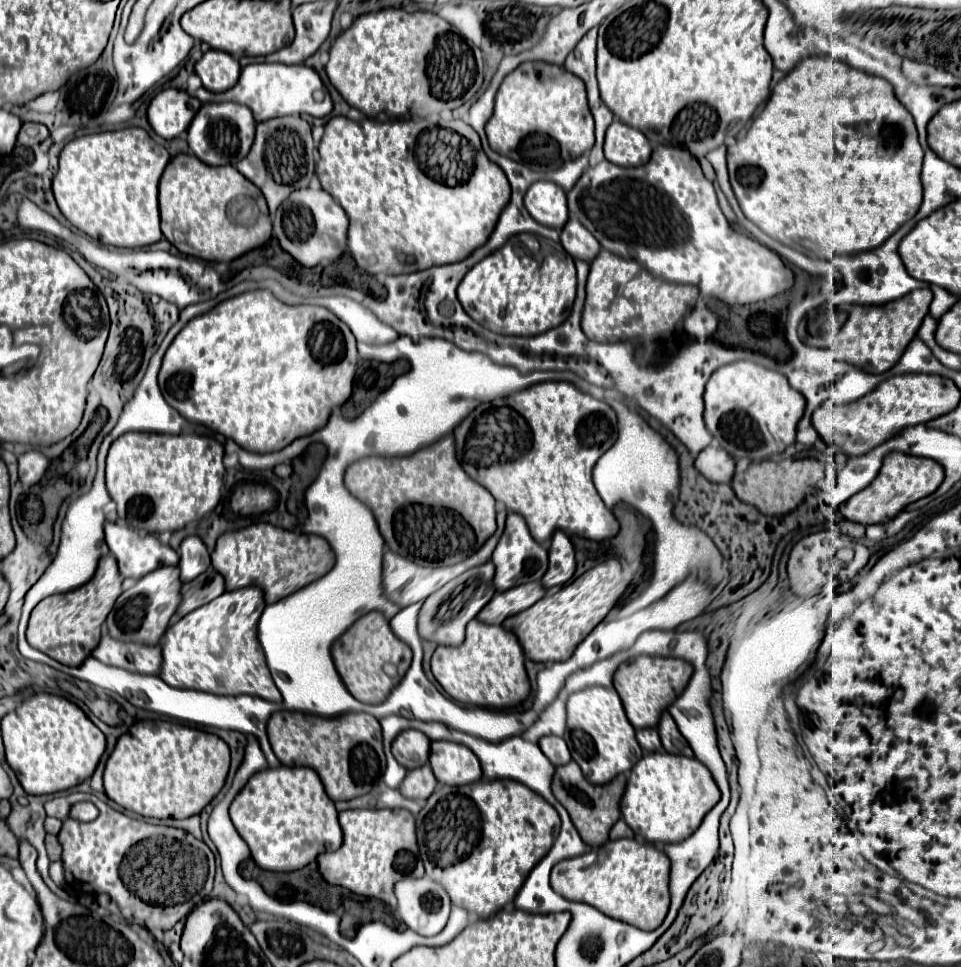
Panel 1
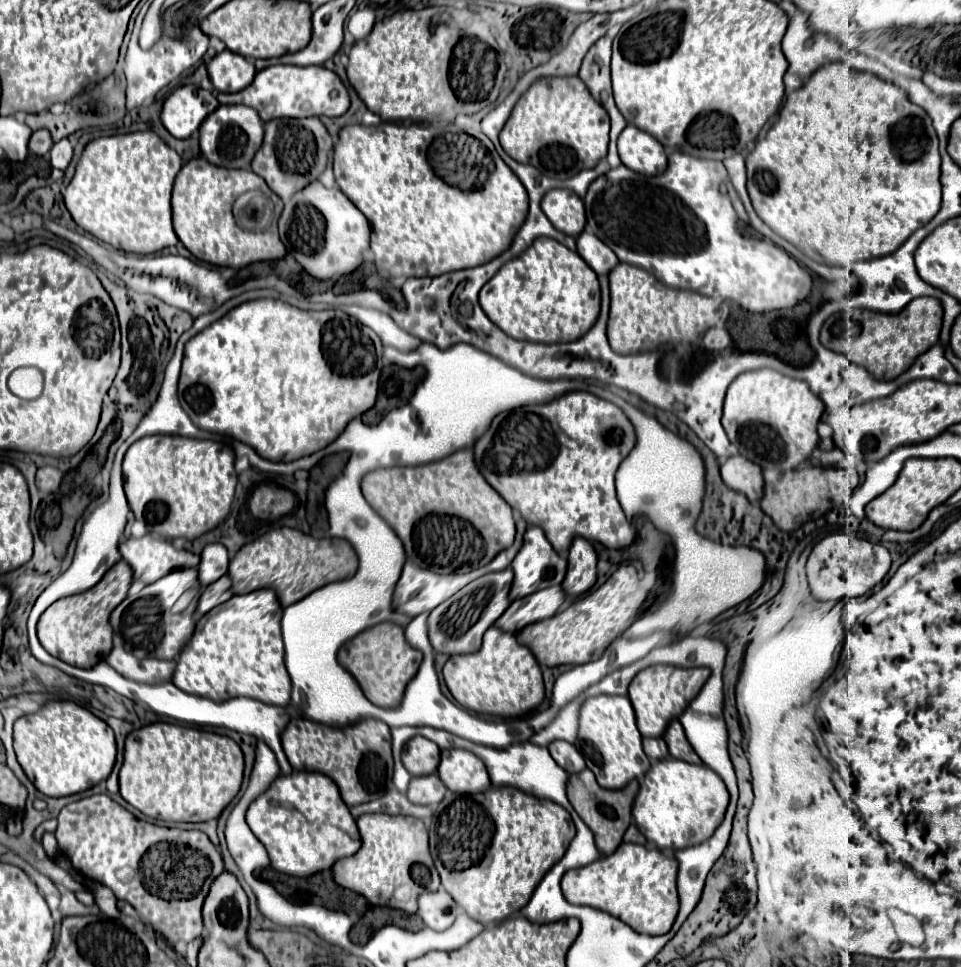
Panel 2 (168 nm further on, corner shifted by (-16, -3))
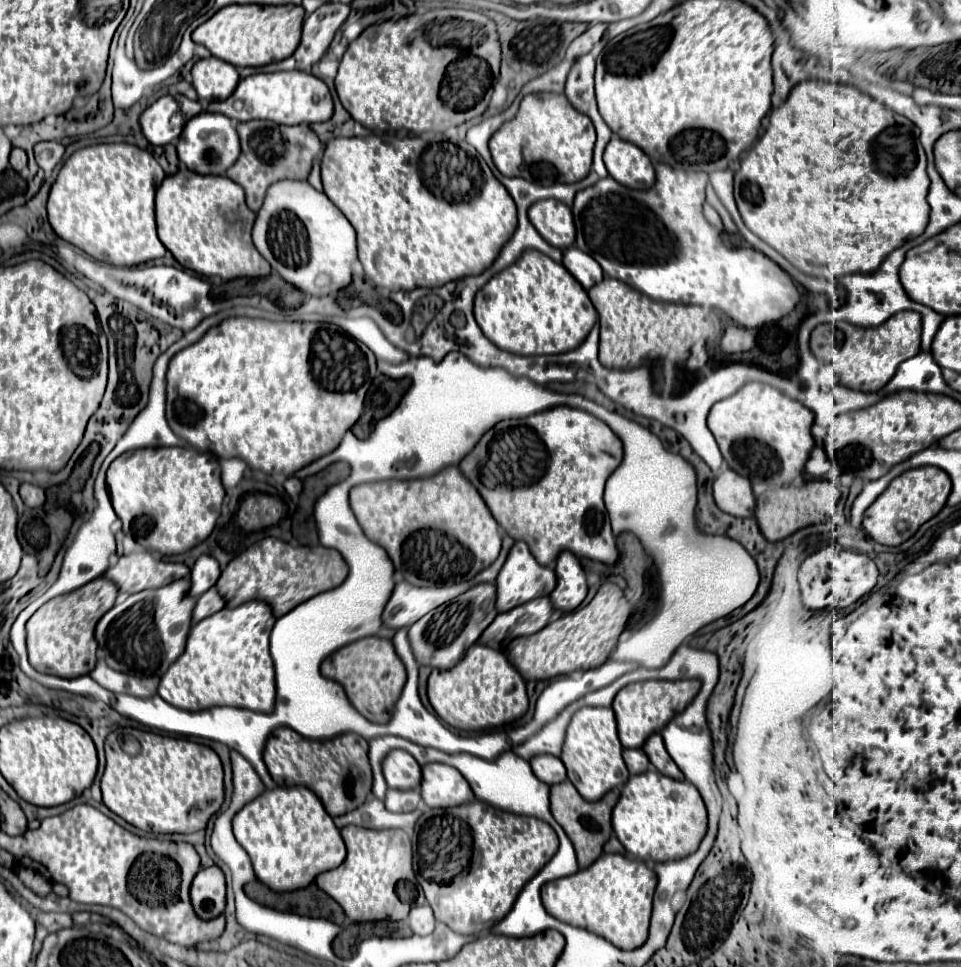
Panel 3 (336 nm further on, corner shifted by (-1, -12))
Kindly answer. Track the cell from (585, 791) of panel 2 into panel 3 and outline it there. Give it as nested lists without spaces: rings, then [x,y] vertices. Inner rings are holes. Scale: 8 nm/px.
[[[565,781],[565,783],[559,783],[557,787],[551,787],[551,813],[553,813],[555,821],[569,835],[569,839],[577,851],[577,859],[579,859],[581,869],[595,863],[595,859],[603,853],[603,845],[607,843],[607,839],[611,837],[611,831],[613,831],[611,811],[615,807],[617,799],[619,799],[619,789],[611,789],[609,795],[605,795],[603,799],[589,803],[579,795],[579,791],[575,789],[575,785],[571,781]]]

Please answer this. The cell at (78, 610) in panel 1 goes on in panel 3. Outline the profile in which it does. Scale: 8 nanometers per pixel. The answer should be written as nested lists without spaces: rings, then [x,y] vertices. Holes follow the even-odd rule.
[[[97,577],[89,585],[75,589],[63,597],[55,597],[39,607],[27,621],[27,651],[29,663],[41,671],[57,677],[81,677],[95,667],[95,625],[115,605],[117,587],[105,577]]]

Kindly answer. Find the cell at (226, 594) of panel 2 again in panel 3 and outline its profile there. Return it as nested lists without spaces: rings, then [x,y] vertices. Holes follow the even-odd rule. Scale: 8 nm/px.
[[[211,587],[209,591],[205,591],[205,593],[197,599],[197,605],[195,605],[195,609],[193,609],[193,623],[197,623],[197,621],[201,621],[201,619],[205,619],[205,617],[209,617],[209,615],[213,615],[213,613],[217,613],[217,611],[221,611],[223,607],[225,607],[225,601],[223,601],[221,595],[217,593],[217,589]]]

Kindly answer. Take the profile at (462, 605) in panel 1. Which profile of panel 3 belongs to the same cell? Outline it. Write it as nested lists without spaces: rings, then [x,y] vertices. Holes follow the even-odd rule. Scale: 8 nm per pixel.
[[[479,583],[459,597],[429,611],[409,627],[409,643],[419,665],[431,665],[437,669],[449,669],[465,651],[479,639],[479,635],[497,617],[495,611],[495,583]]]

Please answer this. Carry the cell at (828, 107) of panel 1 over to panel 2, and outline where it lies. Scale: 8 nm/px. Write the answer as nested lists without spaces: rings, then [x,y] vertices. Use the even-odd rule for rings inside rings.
[[[832,62],[816,70],[808,78],[808,82],[800,88],[788,94],[778,122],[768,130],[764,140],[756,142],[756,148],[746,158],[748,168],[748,194],[752,200],[752,206],[756,214],[782,238],[786,238],[790,244],[794,244],[800,252],[804,252],[808,258],[816,262],[824,262],[828,266],[844,266],[852,268],[858,260],[868,258],[880,258],[888,256],[902,246],[904,240],[908,240],[918,228],[928,224],[940,210],[942,200],[942,186],[940,186],[940,154],[938,154],[938,136],[934,132],[930,116],[916,104],[908,100],[904,90],[900,90],[896,84],[890,84],[882,78],[868,72],[858,72],[848,68],[844,62]]]

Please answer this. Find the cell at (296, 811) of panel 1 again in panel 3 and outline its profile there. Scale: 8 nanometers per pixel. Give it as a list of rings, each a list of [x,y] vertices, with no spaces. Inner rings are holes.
[[[275,787],[247,803],[233,817],[233,833],[249,853],[255,875],[273,891],[307,887],[319,873],[345,861],[345,843],[319,797],[307,787]]]

